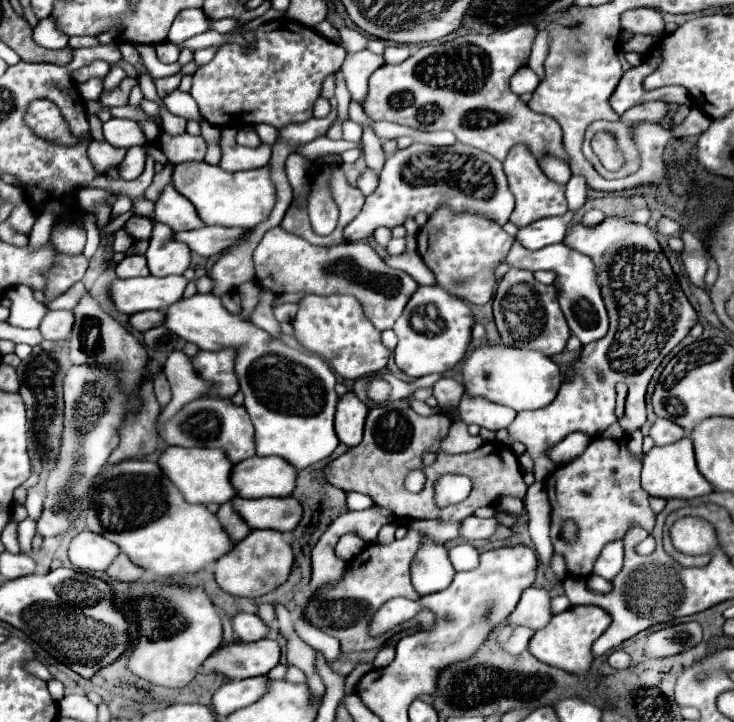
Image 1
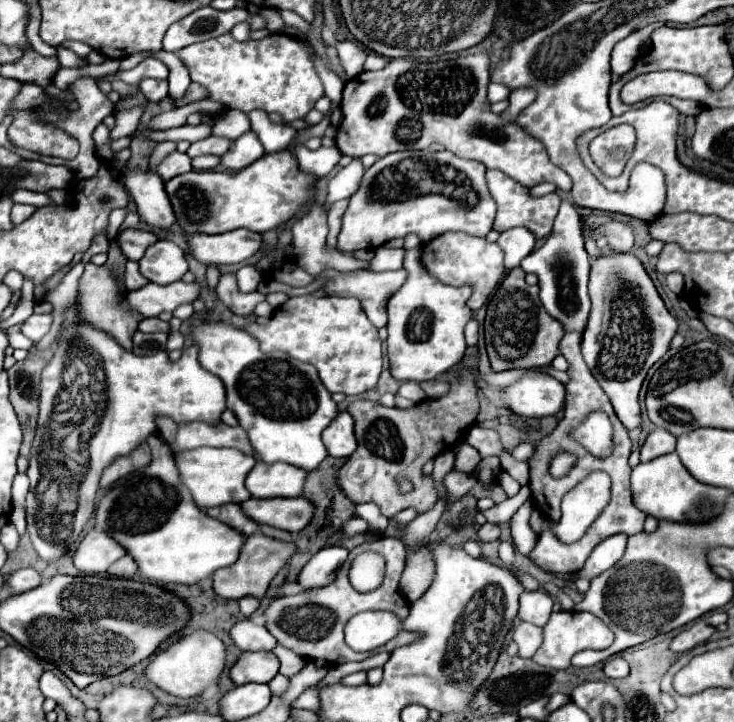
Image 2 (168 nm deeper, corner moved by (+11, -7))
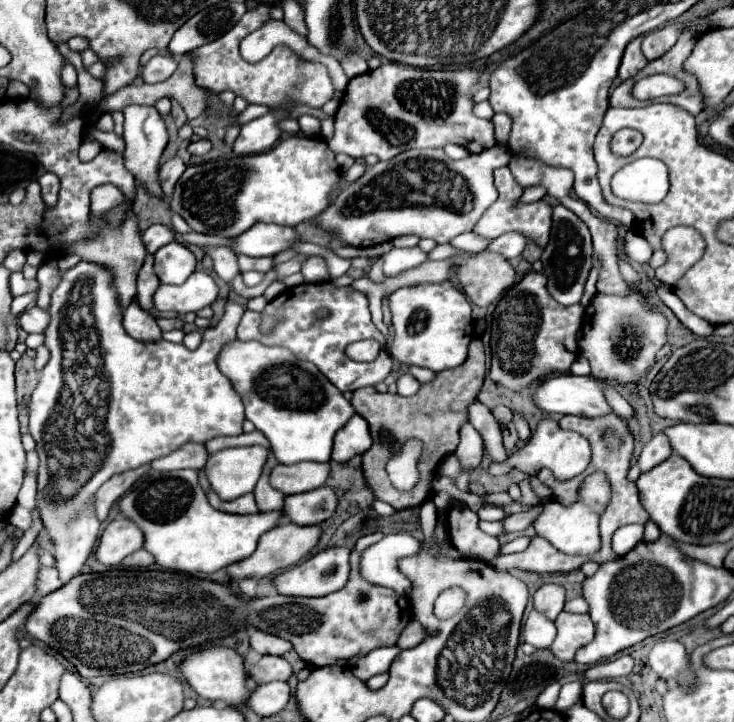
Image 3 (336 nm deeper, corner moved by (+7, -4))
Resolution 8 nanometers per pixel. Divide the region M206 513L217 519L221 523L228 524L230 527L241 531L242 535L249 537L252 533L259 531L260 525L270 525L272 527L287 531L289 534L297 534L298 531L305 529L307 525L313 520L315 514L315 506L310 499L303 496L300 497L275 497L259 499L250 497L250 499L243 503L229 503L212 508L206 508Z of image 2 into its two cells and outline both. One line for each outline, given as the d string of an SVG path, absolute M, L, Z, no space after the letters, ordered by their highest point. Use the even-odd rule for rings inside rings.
M252 496L240 505L245 514L259 526L270 525L292 535L305 529L315 514L314 504L303 496L266 499Z
M229 503L206 508L205 510L212 519L217 519L217 521L221 521L221 523L228 524L230 527L241 531L246 538L251 536L252 533L259 531L259 524L245 514L240 503Z

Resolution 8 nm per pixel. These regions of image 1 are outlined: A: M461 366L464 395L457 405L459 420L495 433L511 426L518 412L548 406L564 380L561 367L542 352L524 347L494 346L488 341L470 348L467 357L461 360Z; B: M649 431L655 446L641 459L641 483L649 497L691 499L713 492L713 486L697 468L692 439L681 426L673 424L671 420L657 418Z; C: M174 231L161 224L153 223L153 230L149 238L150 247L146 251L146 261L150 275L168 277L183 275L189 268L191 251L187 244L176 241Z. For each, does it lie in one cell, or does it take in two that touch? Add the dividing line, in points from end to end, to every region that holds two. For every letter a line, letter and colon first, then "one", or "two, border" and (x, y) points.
A: two, border (464, 395), (482, 396), (485, 399), (512, 407), (517, 412)
B: two, border (686, 435), (664, 445), (655, 445)
C: one

